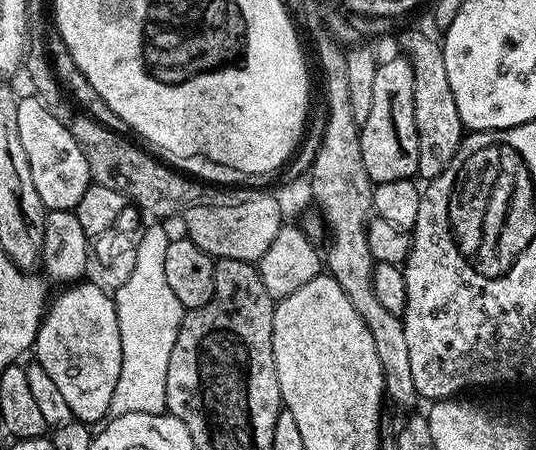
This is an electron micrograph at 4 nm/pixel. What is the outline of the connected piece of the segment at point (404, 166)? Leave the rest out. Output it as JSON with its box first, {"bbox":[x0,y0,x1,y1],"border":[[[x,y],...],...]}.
{"bbox":[359,56,418,184],"border":[[[406,56],[391,57],[377,67],[377,75],[373,82],[373,104],[367,118],[359,126],[361,139],[361,160],[365,163],[365,171],[375,184],[393,183],[393,179],[412,180],[418,174],[417,155],[417,119],[413,119],[413,67]]]}

